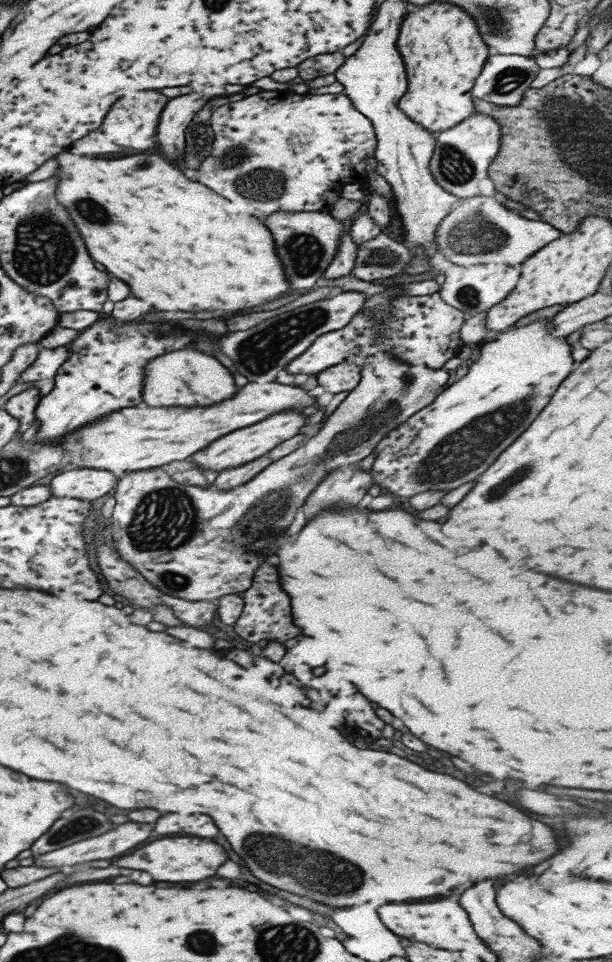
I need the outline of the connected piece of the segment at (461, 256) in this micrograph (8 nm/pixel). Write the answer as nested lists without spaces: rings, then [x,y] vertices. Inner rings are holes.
[[[499,195],[490,198],[476,196],[461,200],[460,203],[439,224],[437,246],[450,262],[457,266],[479,264],[520,264],[539,248],[560,238],[563,233],[544,221],[532,221],[518,212],[502,205]]]

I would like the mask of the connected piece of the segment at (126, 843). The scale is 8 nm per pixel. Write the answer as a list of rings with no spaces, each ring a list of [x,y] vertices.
[[[128,822],[122,824],[102,836],[96,838],[84,839],[82,842],[58,848],[54,852],[46,852],[42,856],[34,856],[34,866],[42,866],[42,868],[52,868],[52,866],[72,866],[72,864],[80,864],[80,862],[90,862],[90,860],[106,860],[106,858],[114,858],[130,848],[134,848],[136,844],[148,840],[148,836],[152,834],[154,824],[136,824],[136,822]]]

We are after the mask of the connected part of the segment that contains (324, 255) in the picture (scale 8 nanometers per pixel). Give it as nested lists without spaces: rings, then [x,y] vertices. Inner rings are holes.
[[[286,212],[269,214],[262,220],[270,232],[274,233],[276,254],[280,257],[284,274],[291,288],[310,288],[323,276],[337,253],[342,231],[350,231],[351,222],[356,214],[348,220],[336,220],[329,212]]]

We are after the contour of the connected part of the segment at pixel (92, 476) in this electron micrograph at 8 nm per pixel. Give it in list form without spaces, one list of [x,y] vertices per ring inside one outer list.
[[[78,468],[56,475],[49,487],[52,497],[91,501],[116,488],[117,479],[109,470]]]

